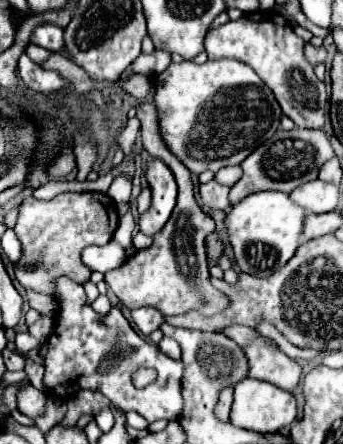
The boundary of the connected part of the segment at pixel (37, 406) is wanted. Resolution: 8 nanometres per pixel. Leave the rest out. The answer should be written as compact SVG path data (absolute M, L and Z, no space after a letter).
M23 385L17 391L17 409L27 417L37 417L43 411L47 395L37 391L33 385Z

